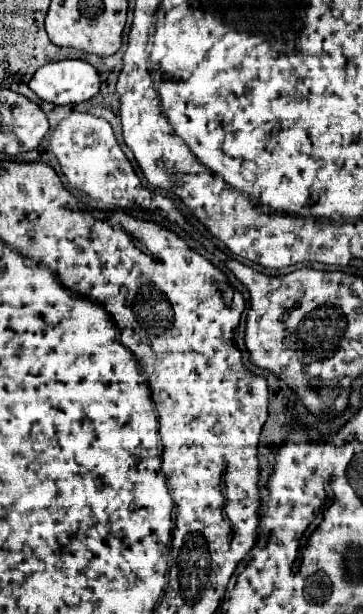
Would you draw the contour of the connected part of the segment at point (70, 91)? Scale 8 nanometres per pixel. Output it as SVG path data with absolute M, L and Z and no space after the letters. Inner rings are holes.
M55 61L37 69L29 89L47 103L75 105L97 95L99 73L85 61Z

